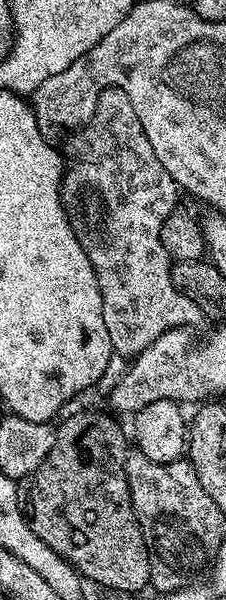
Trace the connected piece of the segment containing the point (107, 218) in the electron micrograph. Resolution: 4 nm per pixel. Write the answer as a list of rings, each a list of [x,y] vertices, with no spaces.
[[[109,87],[99,97],[99,105],[91,117],[88,127],[84,128],[85,139],[73,139],[67,151],[65,178],[61,181],[61,200],[69,218],[71,229],[87,253],[87,261],[95,269],[99,281],[99,293],[103,297],[103,322],[107,325],[107,337],[111,337],[114,352],[124,357],[136,357],[151,345],[151,341],[163,337],[176,327],[196,328],[203,316],[199,305],[191,297],[183,297],[171,281],[173,263],[167,249],[163,249],[161,230],[163,221],[178,206],[177,182],[159,165],[139,117],[135,117],[135,108],[127,93],[117,87]]]

